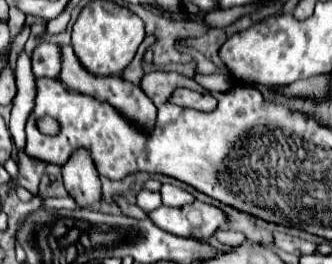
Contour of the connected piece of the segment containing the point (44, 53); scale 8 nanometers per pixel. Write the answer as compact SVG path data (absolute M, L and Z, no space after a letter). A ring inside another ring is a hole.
M38 43L32 53L32 71L36 77L56 79L60 73L60 51L52 43Z

